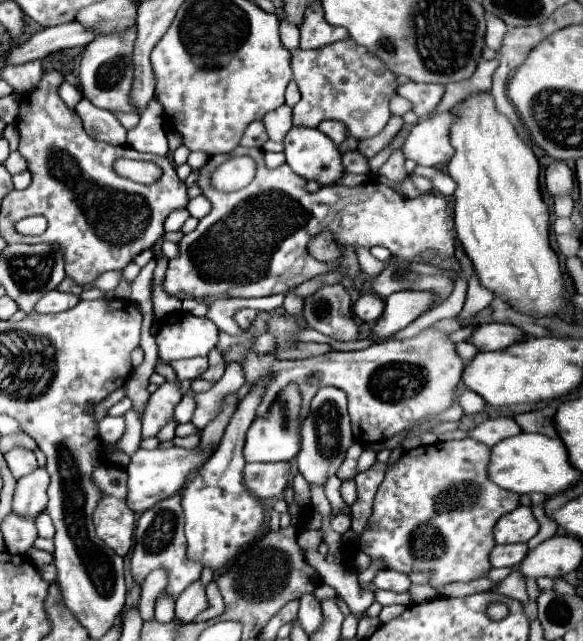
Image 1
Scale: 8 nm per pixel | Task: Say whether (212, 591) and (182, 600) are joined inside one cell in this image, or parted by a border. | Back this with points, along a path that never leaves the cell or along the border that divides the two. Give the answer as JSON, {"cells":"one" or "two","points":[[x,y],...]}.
{"cells":"two","points":[[193,623],[197,615],[204,613],[210,607],[209,600],[207,599],[206,587]]}

